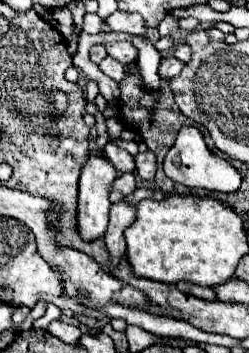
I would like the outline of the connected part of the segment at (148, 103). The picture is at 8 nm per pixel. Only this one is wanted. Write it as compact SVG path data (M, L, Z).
M138 72L134 74L128 74L124 82L120 82L120 118L126 126L130 128L136 128L136 132L144 138L148 150L152 150L156 154L156 160L158 160L158 172L156 172L156 186L166 192L166 194L190 194L190 188L182 186L182 184L176 184L172 182L170 178L166 178L164 170L162 170L162 160L168 152L168 148L174 144L174 138L178 134L178 130L182 126L192 126L194 120L182 116L182 112L178 110L178 106L174 104L174 98L172 98L172 92L170 92L170 86L168 86L168 80L162 80L162 88L158 92L148 92L142 82L140 82L140 76Z

